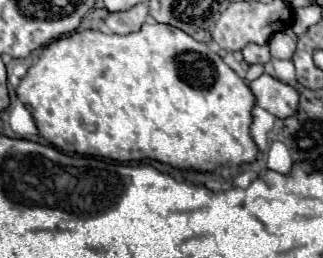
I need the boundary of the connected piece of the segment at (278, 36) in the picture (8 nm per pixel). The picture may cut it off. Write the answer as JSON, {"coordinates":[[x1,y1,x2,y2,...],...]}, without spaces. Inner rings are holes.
{"coordinates":[[290,28,284,32,276,32,268,42,272,58,292,58,292,54,296,50,296,40,298,40,298,36]]}

